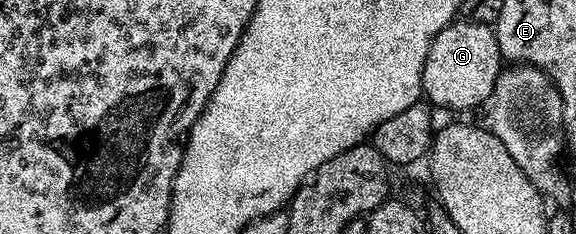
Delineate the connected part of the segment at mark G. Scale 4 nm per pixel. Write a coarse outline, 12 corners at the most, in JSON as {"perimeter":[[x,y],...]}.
{"perimeter":[[454,20],[430,44],[420,88],[472,110],[502,69],[492,26]]}

